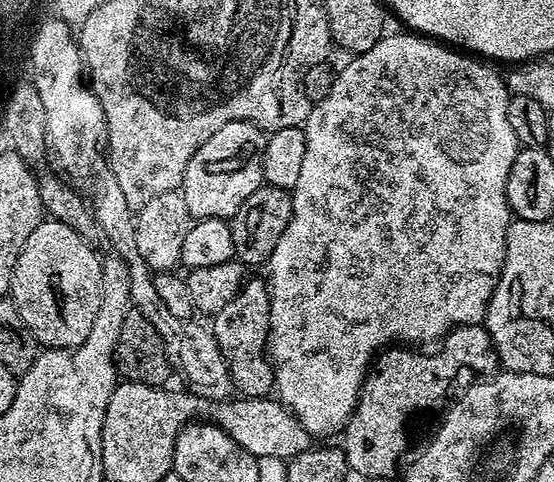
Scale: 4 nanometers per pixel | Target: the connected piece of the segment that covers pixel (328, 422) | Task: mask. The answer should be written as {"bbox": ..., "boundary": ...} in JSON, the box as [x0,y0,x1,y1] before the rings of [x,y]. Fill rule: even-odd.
{"bbox":[266,31,521,439],"boundary":[[[403,31],[386,35],[370,51],[357,53],[348,62],[348,66],[339,70],[334,79],[334,87],[323,99],[315,102],[309,108],[308,118],[305,119],[302,126],[306,135],[306,156],[302,158],[302,168],[298,174],[298,183],[290,191],[292,194],[292,214],[290,223],[286,231],[282,231],[282,239],[278,239],[278,247],[268,256],[266,262],[266,280],[268,283],[268,294],[270,295],[270,332],[268,333],[268,355],[272,362],[272,376],[274,378],[274,393],[279,401],[290,410],[299,421],[300,425],[316,439],[328,439],[331,433],[339,434],[344,426],[348,424],[350,415],[356,406],[356,400],[360,394],[360,388],[364,382],[364,377],[368,373],[368,367],[372,364],[373,357],[382,349],[389,348],[393,343],[416,343],[412,341],[436,341],[439,342],[450,327],[457,325],[479,325],[483,322],[484,316],[488,314],[488,301],[494,295],[496,284],[500,278],[500,272],[506,259],[506,235],[508,226],[512,224],[514,218],[512,210],[508,207],[506,199],[506,179],[510,179],[510,167],[514,167],[514,159],[521,151],[521,143],[518,135],[514,135],[513,129],[510,128],[510,119],[506,116],[506,107],[510,90],[503,76],[499,77],[491,64],[477,59],[464,51],[457,51],[447,44],[441,43],[436,39],[429,39],[424,35],[417,35],[412,31]]]}

